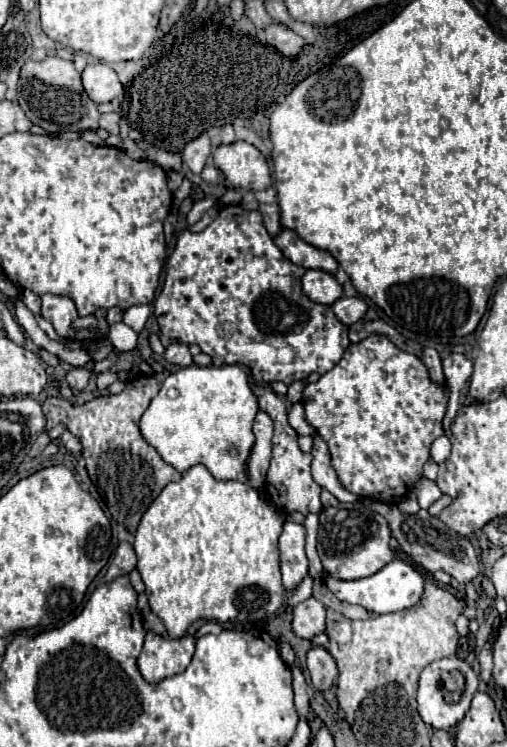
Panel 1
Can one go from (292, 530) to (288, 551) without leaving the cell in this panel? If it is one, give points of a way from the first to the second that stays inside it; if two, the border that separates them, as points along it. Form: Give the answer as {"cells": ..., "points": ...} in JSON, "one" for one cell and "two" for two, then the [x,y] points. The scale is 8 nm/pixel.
{"cells":"one","points":[[288,541]]}

